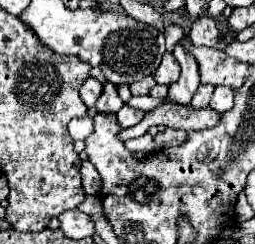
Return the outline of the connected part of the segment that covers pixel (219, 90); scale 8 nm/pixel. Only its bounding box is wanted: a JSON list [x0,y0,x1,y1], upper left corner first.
[211,86,233,114]

